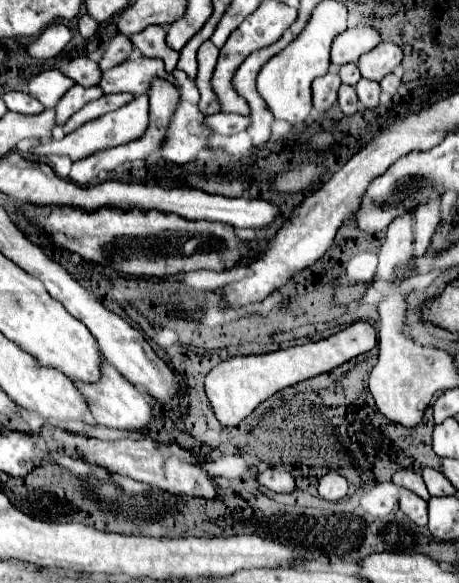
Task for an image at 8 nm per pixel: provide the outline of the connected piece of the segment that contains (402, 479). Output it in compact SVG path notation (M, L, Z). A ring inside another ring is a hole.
M411 469L397 471L397 473L393 475L393 483L399 485L399 487L409 489L409 491L413 491L413 493L417 493L419 497L423 497L423 501L429 501L429 497L431 497L429 491L427 491L427 487L425 487L425 483L423 483L423 477L417 475L417 473L413 473Z

